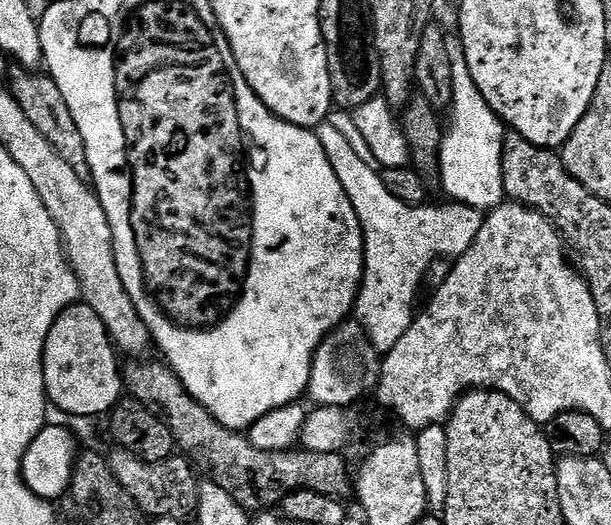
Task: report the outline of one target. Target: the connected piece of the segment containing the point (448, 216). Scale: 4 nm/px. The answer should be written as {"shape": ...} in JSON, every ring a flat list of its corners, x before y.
{"shape":[[333,111,330,122,321,124,315,129,315,134,322,142,322,150,326,150,326,158,330,158,330,166,334,166,334,174,338,174,338,182,342,182,342,190,346,190,346,198,350,198,350,206,354,206,354,214,358,214,358,222,362,226,364,277,360,280,360,290,356,293,354,316,366,330,376,351,383,354,389,352,401,340,406,330,410,330,414,319,412,303,416,300,416,291,419,290,428,267,439,256,455,258,466,254,474,238,478,238,478,230,482,230,485,213,479,208,471,208,455,202,444,202,441,208,428,208,429,206,415,208,406,206,406,202,398,202,398,198,394,198,394,194,386,190,380,172,369,163,372,160,370,146,366,146,358,126,354,126,354,118,347,111]]}

